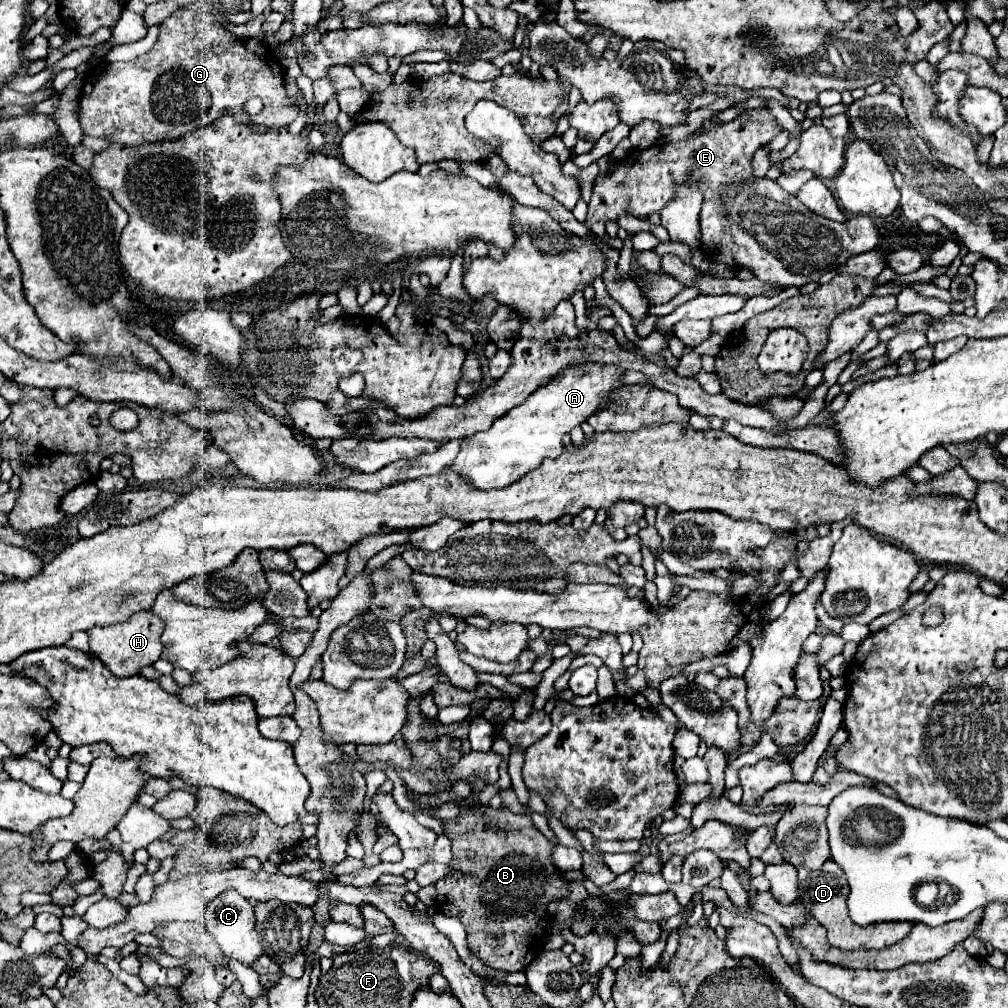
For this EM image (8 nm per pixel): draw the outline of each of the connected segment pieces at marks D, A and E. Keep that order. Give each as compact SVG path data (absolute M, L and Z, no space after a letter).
M828 860L822 870L812 872L808 878L798 882L798 902L802 906L808 908L808 912L826 928L828 932L828 944L840 948L840 950L880 950L886 948L898 940L902 940L910 930L912 924L908 922L892 922L892 924L870 924L868 928L860 928L856 924L852 924L852 920L848 918L848 914L844 914L844 898L848 896L848 888L844 886L844 872L840 872L840 868Z
M598 362L560 372L558 378L538 388L524 404L506 412L486 432L476 432L466 438L452 468L448 470L470 478L472 486L480 490L504 488L506 484L512 484L516 476L538 468L544 458L558 458L564 450L562 438L582 426L596 412L596 408L608 408L612 404L612 396L624 386L624 374L624 368Z
M756 108L756 110L744 110L742 114L738 114L736 118L734 118L734 122L728 122L728 124L714 124L714 118L718 116L718 112L714 112L712 114L712 118L708 118L708 120L704 120L704 124L702 124L702 132L698 132L698 134L694 134L694 136L690 136L690 138L684 138L682 142L678 142L678 140L662 140L662 142L658 142L658 144L654 144L654 146L650 146L650 148L644 148L644 150L634 150L626 160L620 160L620 162L614 162L614 170L612 170L612 174L598 174L596 176L596 180L594 180L594 188L592 188L592 198L590 198L590 202L588 202L588 216L586 216L586 228L596 236L596 238L604 238L606 236L606 222L610 220L610 222L616 222L618 220L618 216L620 214L632 214L634 218L640 218L640 220L644 220L644 218L648 218L648 214L652 214L652 212L660 212L670 200L674 200L676 198L676 192L678 192L678 188L680 186L694 186L694 188L698 188L702 194L704 194L704 202L702 202L702 212L700 212L700 228L702 228L702 244L700 244L700 248L706 252L706 256L708 258L712 258L712 260L716 260L716 262L722 262L722 264L726 264L726 266L730 266L730 268L750 268L750 270L754 270L754 274L760 278L760 280L764 280L764 282L772 282L772 284L780 284L780 286L796 286L796 288L800 288L802 284L806 284L806 282L812 282L812 280L818 280L820 276L824 276L826 272L830 272L830 270L834 270L834 268L838 268L840 264L844 264L848 258L852 258L854 254L860 254L860 252L866 252L866 250L872 250L876 244L878 244L878 226L872 222L872 218L870 216L852 216L850 220L846 220L846 222L834 222L834 220L826 220L826 218L822 218L822 216L818 216L818 214L814 214L812 210L808 210L796 196L792 196L792 194L788 194L788 192L784 192L782 188L780 188L780 184L776 184L776 182L772 182L770 178L756 178L754 174L752 174L752 154L756 152L756 148L760 148L760 146L764 146L764 144L768 144L768 142L772 142L778 134L780 134L780 126L778 126L778 122L776 122L776 118L770 114L770 110L768 108Z

